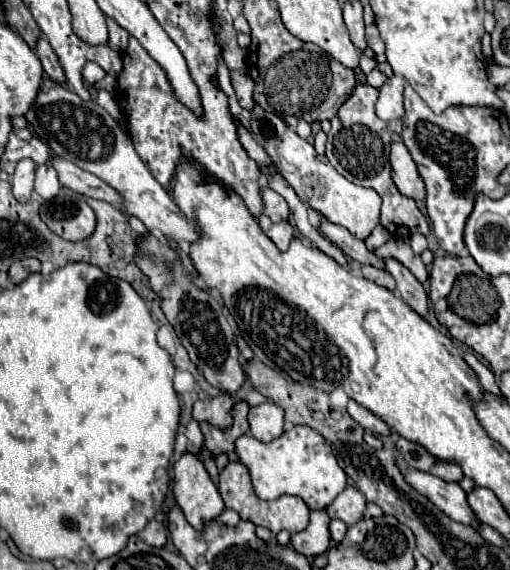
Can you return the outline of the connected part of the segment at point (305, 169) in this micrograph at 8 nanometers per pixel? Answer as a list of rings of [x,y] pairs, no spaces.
[[[255,104],[251,110],[251,132],[255,140],[267,150],[279,174],[291,184],[291,188],[297,192],[303,204],[321,212],[327,220],[345,226],[359,240],[365,240],[371,234],[371,230],[379,224],[379,194],[373,188],[357,186],[343,178],[329,162],[319,158],[315,148],[307,140],[299,138],[295,130],[289,128],[277,114],[267,112],[259,104]]]

